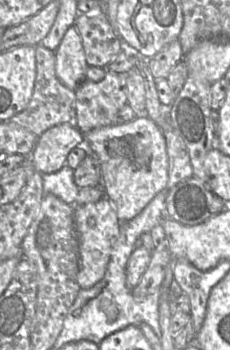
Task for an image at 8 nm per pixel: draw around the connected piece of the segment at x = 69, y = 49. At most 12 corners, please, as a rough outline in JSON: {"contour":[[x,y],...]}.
{"contour":[[72,26],[55,50],[59,80],[75,91],[89,67]]}

